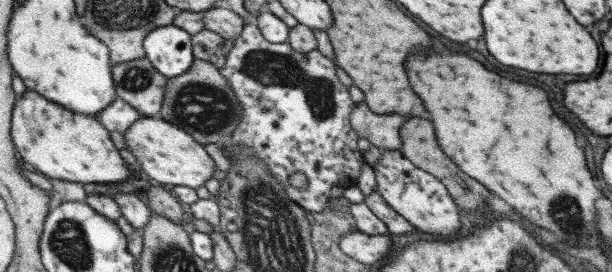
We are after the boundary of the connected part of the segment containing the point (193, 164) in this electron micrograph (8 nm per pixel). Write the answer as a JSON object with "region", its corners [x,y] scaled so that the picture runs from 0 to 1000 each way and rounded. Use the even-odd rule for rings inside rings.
{"region":[[[237,426],[201,489],[206,548],[222,577],[232,621],[247,658],[265,680],[299,684],[312,695],[328,688],[345,651],[351,607],[332,555],[325,522],[315,518],[304,478],[266,445],[260,426]]]}

